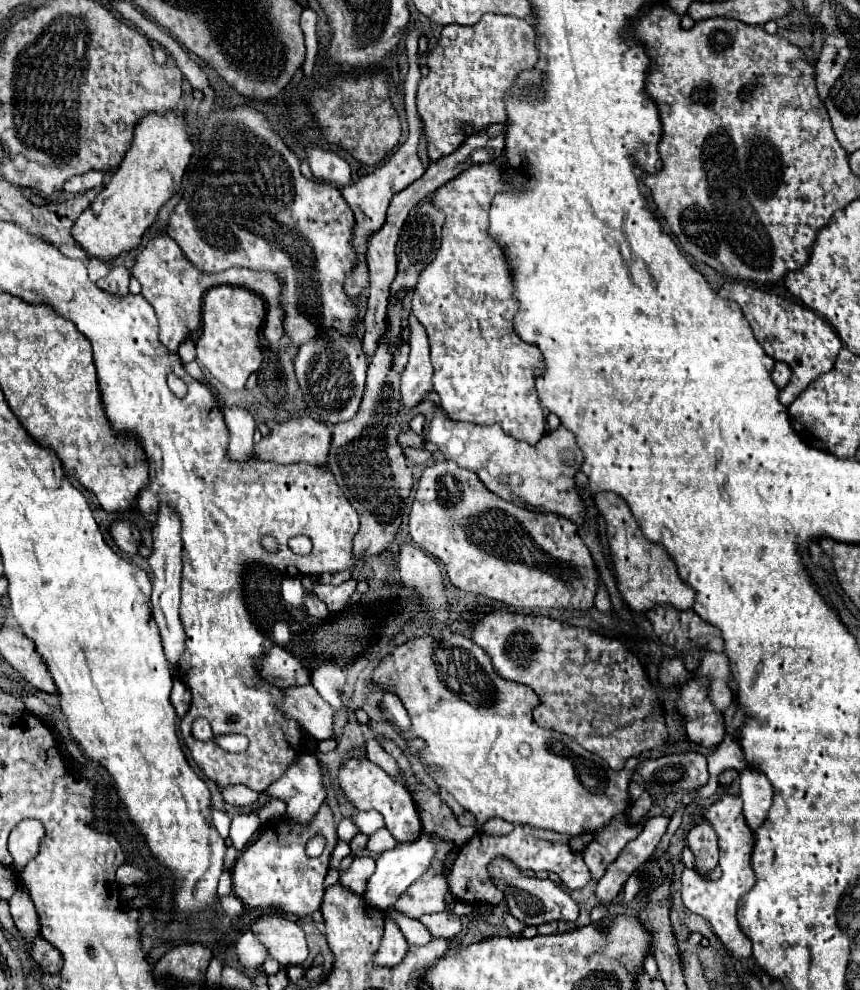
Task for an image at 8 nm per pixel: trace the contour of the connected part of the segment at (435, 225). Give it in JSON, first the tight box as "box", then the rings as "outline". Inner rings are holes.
{"box":[391,200,445,296],"outline":[[[431,200],[413,208],[413,212],[409,214],[409,218],[407,218],[407,222],[401,230],[399,242],[397,242],[397,276],[391,284],[391,296],[397,296],[401,292],[407,292],[407,290],[415,288],[419,272],[435,258],[435,252],[439,250],[443,222],[445,222],[443,212],[437,210]]]}

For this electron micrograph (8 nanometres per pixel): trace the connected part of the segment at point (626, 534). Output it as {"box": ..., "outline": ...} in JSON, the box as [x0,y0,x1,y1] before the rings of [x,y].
{"box":[595,492,695,612],"outline":[[[602,492],[595,496],[595,504],[607,525],[610,558],[623,600],[635,612],[645,612],[647,608],[651,608],[651,592],[655,592],[655,604],[671,604],[679,610],[691,608],[695,602],[695,590],[679,578],[673,558],[667,552],[663,552],[663,548],[655,542],[647,542],[647,538],[643,538],[639,524],[635,522],[625,498],[613,492]]]}

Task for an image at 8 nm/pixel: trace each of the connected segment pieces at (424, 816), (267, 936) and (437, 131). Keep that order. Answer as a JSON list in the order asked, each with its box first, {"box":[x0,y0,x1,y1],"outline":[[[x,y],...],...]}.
[{"box":[377,738,475,846],"outline":[[[377,738],[381,742],[381,746],[397,760],[399,768],[403,770],[405,774],[405,780],[407,784],[411,786],[411,792],[413,792],[413,798],[419,802],[419,816],[421,816],[421,824],[423,824],[423,832],[425,834],[439,834],[441,838],[445,840],[453,840],[457,846],[463,846],[473,834],[475,834],[475,828],[465,828],[461,824],[457,824],[455,820],[455,814],[451,812],[451,808],[437,796],[433,794],[431,790],[427,790],[425,786],[421,786],[417,782],[417,778],[413,778],[411,770],[409,770],[409,762],[407,758],[403,756],[403,752],[389,740],[385,738]]]},{"box":[249,916,307,966],"outline":[[[261,916],[257,922],[249,924],[249,930],[281,966],[299,966],[305,962],[307,944],[299,924],[283,916]]]},{"box":[417,14,539,162],"outline":[[[485,14],[475,26],[457,26],[457,24],[445,26],[437,46],[429,52],[429,60],[427,60],[429,74],[421,78],[417,90],[417,106],[419,106],[421,120],[425,124],[423,132],[427,138],[429,160],[437,162],[439,158],[457,150],[465,140],[465,134],[461,130],[463,126],[473,126],[477,130],[489,124],[505,122],[507,114],[505,114],[503,100],[507,90],[513,86],[519,70],[523,72],[525,68],[533,68],[537,60],[539,54],[535,48],[535,30],[531,24],[527,24],[527,20],[515,16]]]}]

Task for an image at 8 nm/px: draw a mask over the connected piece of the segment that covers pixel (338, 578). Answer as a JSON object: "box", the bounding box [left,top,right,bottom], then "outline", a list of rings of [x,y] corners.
{"box":[319,570,353,586],"outline":[[[343,570],[343,572],[339,572],[339,574],[321,574],[321,576],[319,576],[319,582],[339,586],[339,584],[343,584],[345,580],[349,580],[351,576],[353,576],[353,570]]]}

